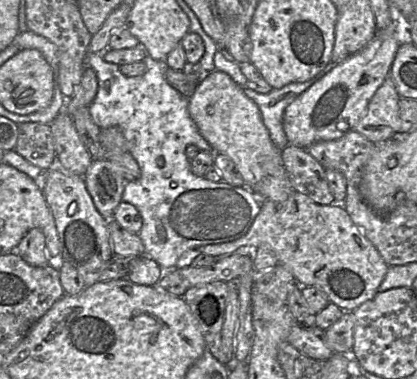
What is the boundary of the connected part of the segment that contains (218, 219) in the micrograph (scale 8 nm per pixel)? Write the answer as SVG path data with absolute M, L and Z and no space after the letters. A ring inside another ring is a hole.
M88 52L85 58L85 66L92 68L96 72L97 79L98 79L97 93L94 100L89 105L89 111L94 123L99 128L108 128L108 127L116 126L122 130L123 135L126 141L128 142L129 153L136 160L141 170L141 176L139 179L127 182L123 191L122 202L132 204L134 207L136 207L136 209L139 211L140 215L142 216L142 228L138 233L138 235L141 241L143 242L143 245L145 248L144 256L147 256L155 260L166 272L167 270L176 268L179 258L183 253L185 253L188 250L206 246L206 245L216 245L216 244L231 242L243 237L250 229L254 219L256 218L256 216L259 214L261 210L261 203L260 203L261 197L257 197L252 192L252 190L250 190L246 186L242 186L242 187L232 186L223 180L220 182L212 182L210 180L207 180L205 177L199 177L192 173L190 160L187 158L186 152L185 152L188 145L197 146L197 148L199 148L202 151L212 152L214 154L214 157L215 157L215 152L213 151L213 148L211 147L211 145L200 134L195 122L190 117L190 114L188 111L189 99L184 97L181 93L179 93L166 81L165 74L169 68L167 66L166 60L157 61L151 58L150 56L146 56L143 61L144 64L146 65L145 73L137 77L127 77L120 72L118 65L106 62L101 56L101 54L102 53ZM159 157L163 157L165 160L163 167L159 167L157 164L157 159Z

